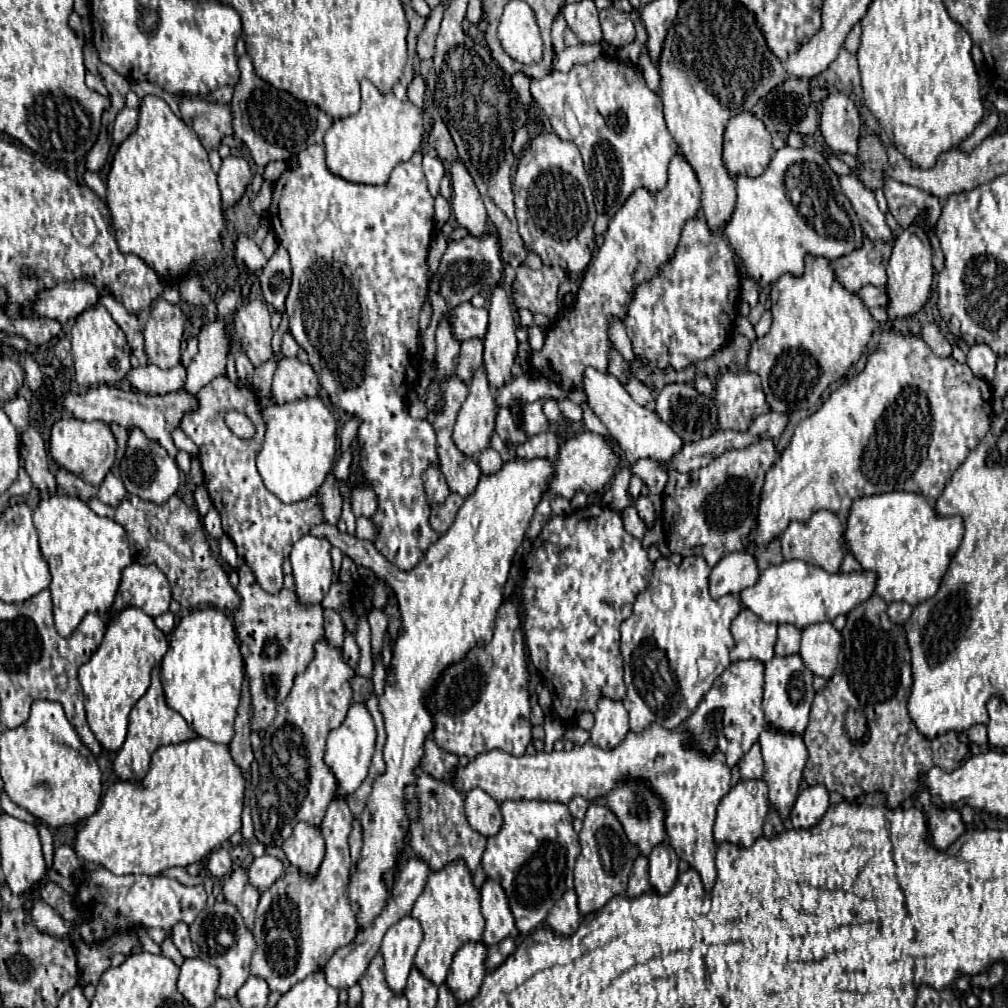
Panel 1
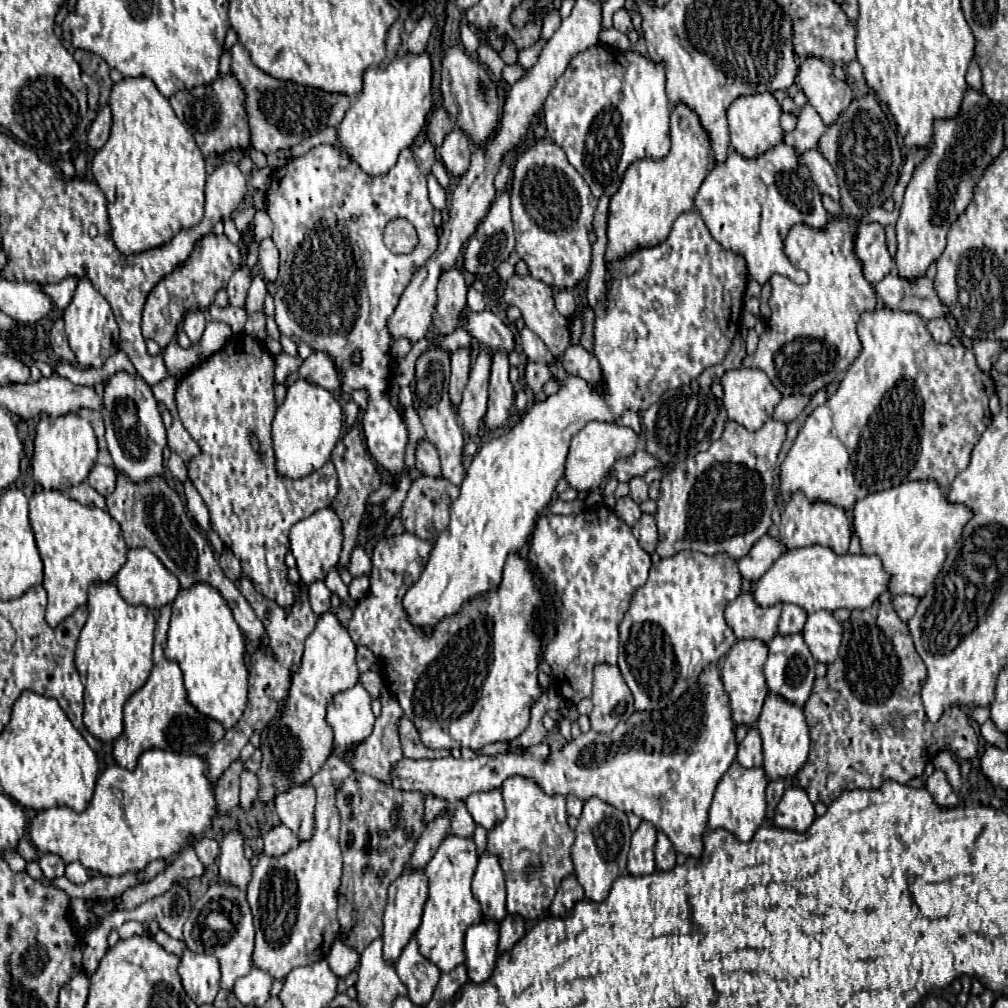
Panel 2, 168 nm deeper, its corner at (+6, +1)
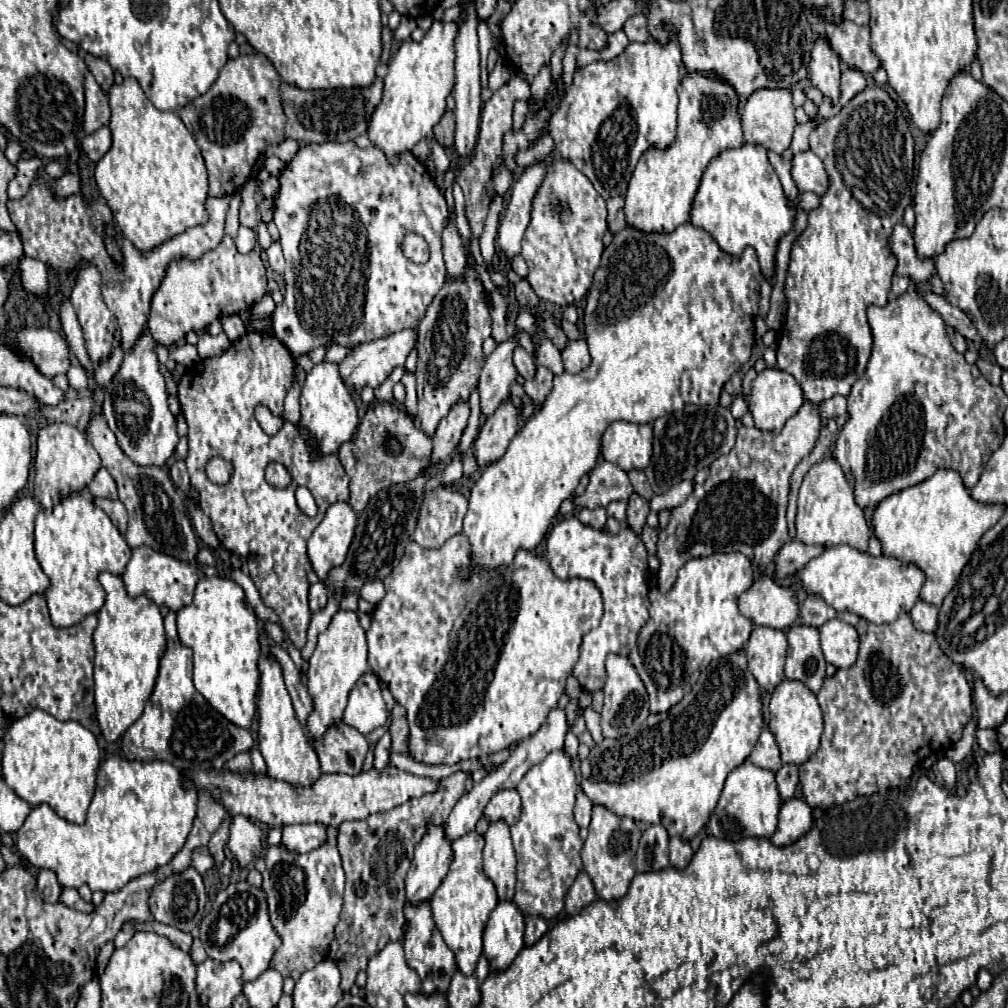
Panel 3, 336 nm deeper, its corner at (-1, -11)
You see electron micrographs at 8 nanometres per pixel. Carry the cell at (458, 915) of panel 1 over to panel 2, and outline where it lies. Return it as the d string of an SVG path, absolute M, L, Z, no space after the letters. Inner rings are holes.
M445 837L437 853L427 863L429 899L423 909L423 921L417 929L417 941L421 953L433 961L441 971L453 971L465 961L463 941L469 925L481 917L481 905L471 893L471 877L477 867L477 851L473 837Z

